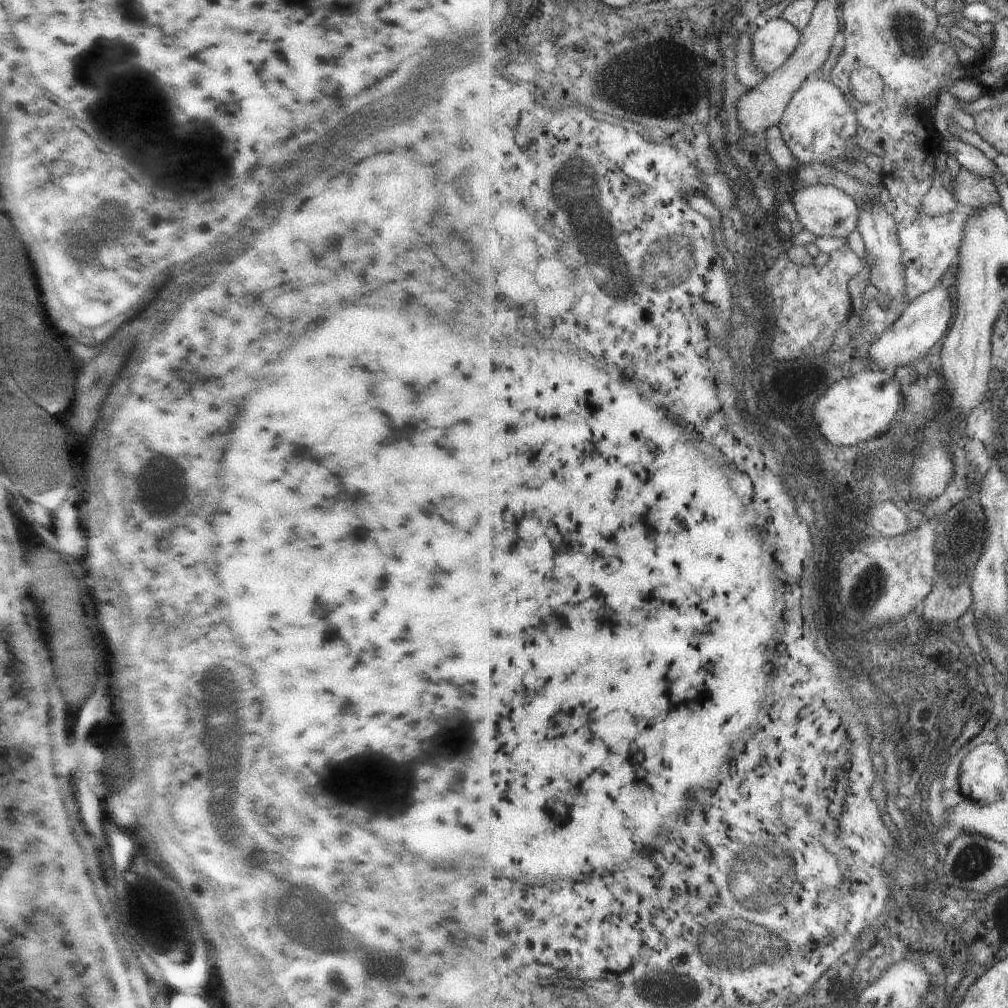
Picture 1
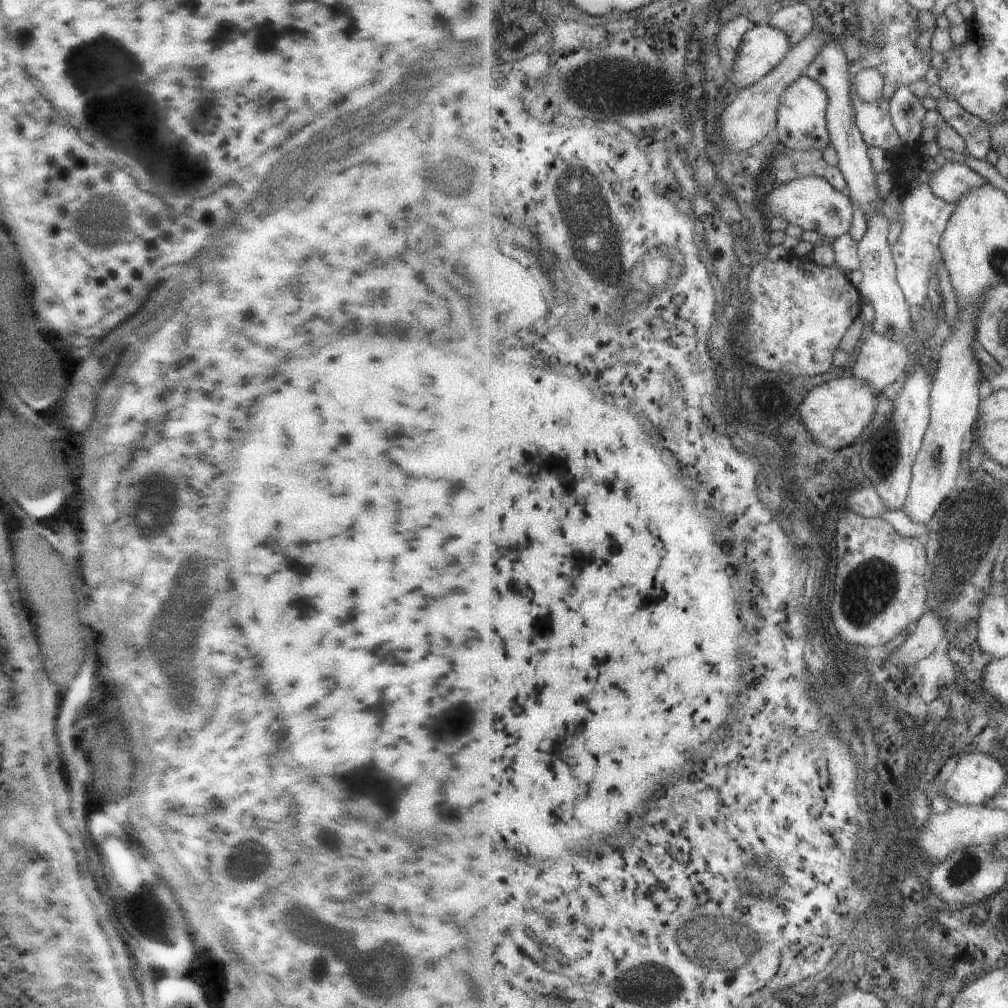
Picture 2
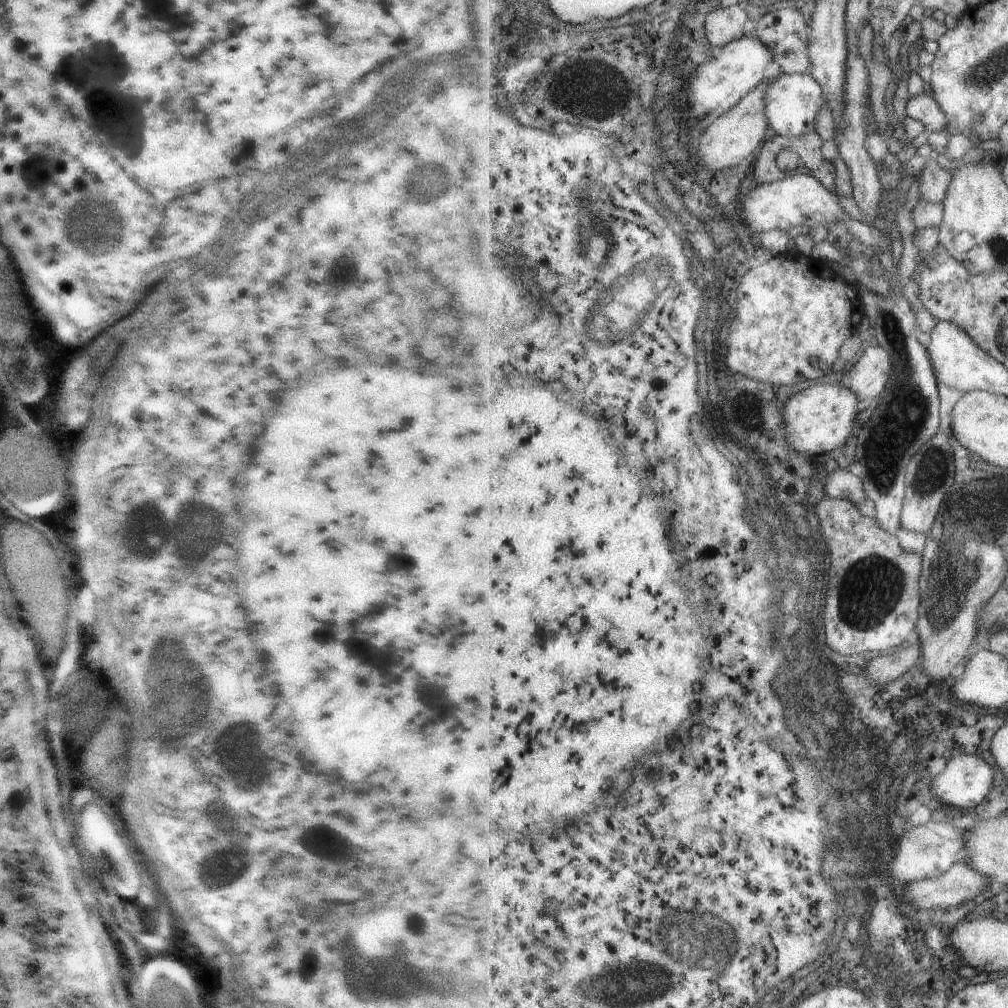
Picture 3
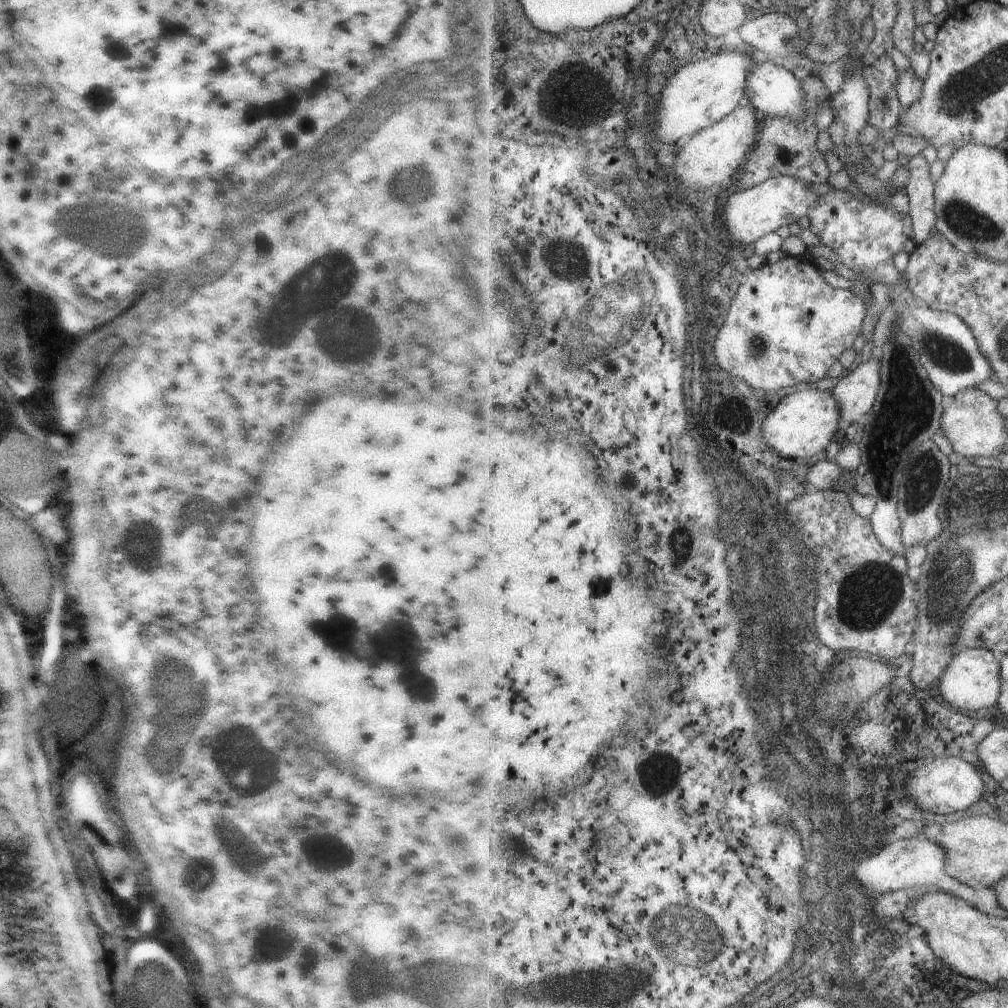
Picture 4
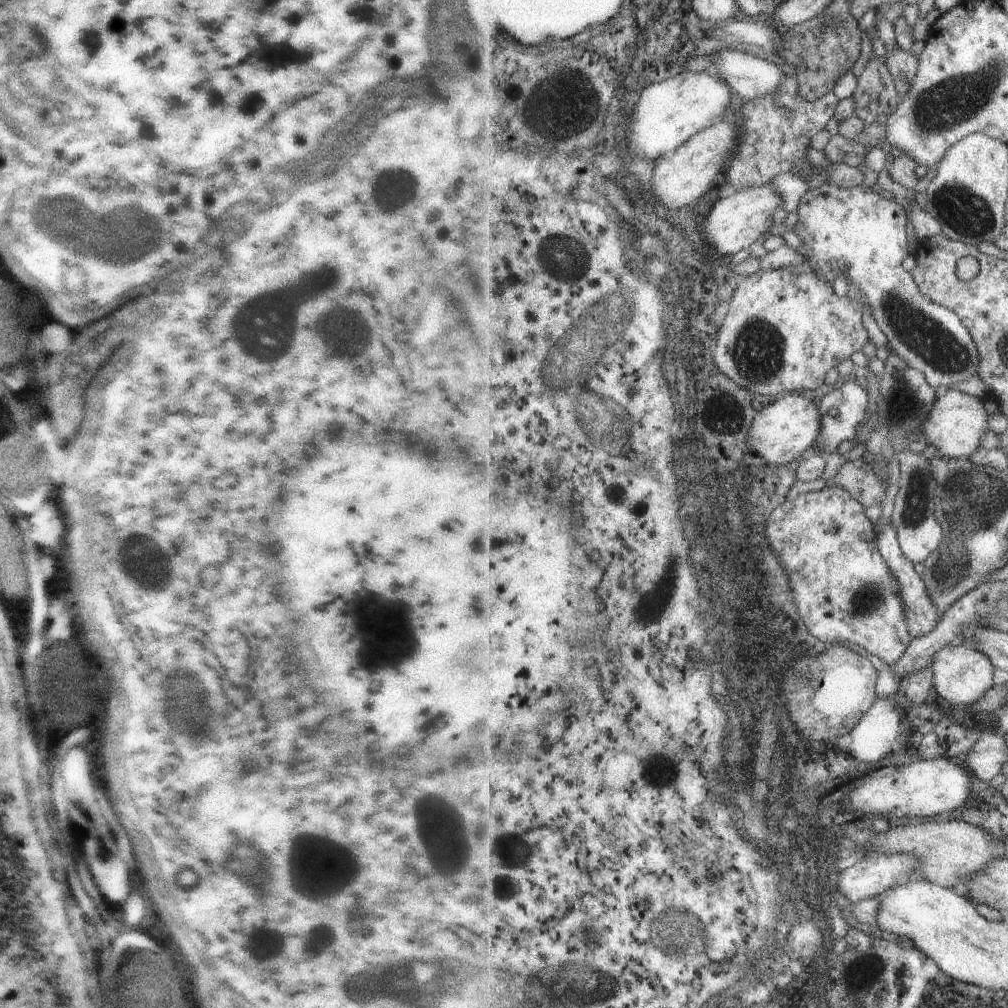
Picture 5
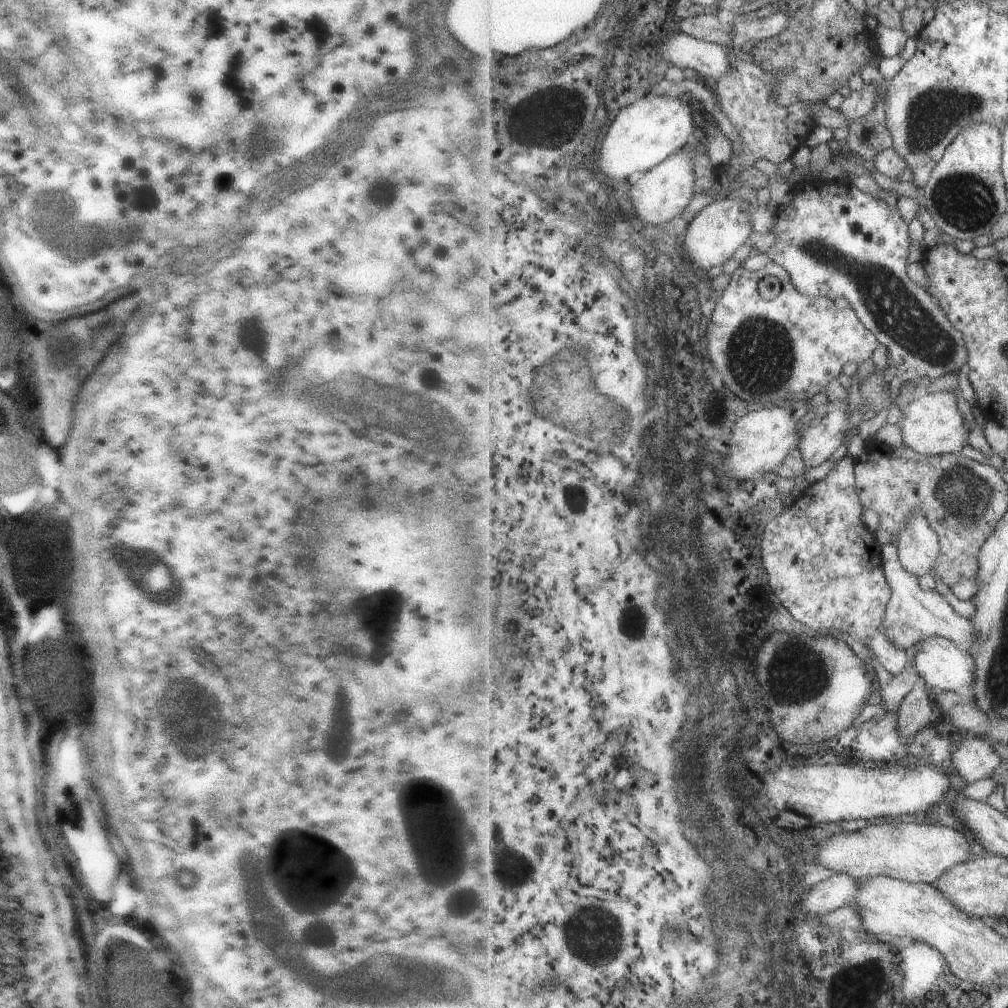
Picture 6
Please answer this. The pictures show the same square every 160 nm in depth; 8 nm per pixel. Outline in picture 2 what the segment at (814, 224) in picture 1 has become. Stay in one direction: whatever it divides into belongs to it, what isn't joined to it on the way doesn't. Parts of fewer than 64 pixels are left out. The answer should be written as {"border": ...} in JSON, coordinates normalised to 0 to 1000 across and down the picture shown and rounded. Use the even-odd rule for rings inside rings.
{"border":[[[805,176],[777,182],[763,191],[757,205],[767,214],[779,214],[781,220],[799,229],[810,229],[830,238],[846,224],[846,203],[840,190],[830,188],[818,177]]]}

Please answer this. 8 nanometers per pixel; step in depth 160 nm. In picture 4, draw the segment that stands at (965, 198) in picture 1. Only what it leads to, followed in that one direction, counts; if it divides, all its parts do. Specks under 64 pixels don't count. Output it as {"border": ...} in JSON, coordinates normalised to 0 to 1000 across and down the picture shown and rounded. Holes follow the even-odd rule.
{"border":[[[914,151],[903,157],[901,165],[902,181],[898,185],[901,212],[906,220],[905,236],[913,243],[924,234],[924,226],[930,222],[931,214],[927,206],[930,183],[924,179],[922,175],[924,163],[918,159]]]}

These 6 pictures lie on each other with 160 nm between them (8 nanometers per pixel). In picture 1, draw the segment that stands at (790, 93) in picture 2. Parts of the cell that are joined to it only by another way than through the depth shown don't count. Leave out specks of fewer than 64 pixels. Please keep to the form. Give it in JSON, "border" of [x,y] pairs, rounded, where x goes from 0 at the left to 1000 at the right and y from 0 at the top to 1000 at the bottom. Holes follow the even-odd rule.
{"border":[[[805,75],[779,107],[778,116],[772,125],[794,165],[818,163],[828,168],[832,161],[858,162],[860,157],[861,152],[849,139],[850,132],[853,131],[850,111],[846,109],[841,95],[822,77]]]}

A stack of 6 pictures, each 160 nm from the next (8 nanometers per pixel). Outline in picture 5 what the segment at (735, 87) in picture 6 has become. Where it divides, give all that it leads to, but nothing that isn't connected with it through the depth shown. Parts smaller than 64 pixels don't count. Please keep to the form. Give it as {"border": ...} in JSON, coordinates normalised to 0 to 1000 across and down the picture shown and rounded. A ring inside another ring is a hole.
{"border":[[[779,73],[778,83],[771,91],[745,99],[733,99],[733,115],[736,121],[734,143],[730,145],[730,151],[719,169],[720,176],[730,185],[730,188],[761,184],[775,172],[793,170],[793,175],[798,177],[807,169],[813,168],[801,161],[799,153],[809,135],[819,130],[819,125],[828,115],[833,97],[824,91],[803,100],[792,94],[793,86],[789,73]]]}

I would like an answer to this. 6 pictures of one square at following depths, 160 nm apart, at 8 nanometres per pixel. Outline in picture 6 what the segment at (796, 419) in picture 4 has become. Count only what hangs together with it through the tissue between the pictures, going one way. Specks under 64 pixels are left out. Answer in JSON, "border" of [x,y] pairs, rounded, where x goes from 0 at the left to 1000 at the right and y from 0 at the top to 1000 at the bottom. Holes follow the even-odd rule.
{"border":[[[782,401],[765,402],[744,408],[739,415],[735,415],[735,419],[731,419],[727,425],[727,435],[723,438],[723,442],[727,442],[727,448],[723,450],[723,458],[718,460],[719,470],[735,478],[747,478],[769,468],[778,454],[793,442],[797,433],[794,431],[794,417],[789,418],[786,409]]]}

